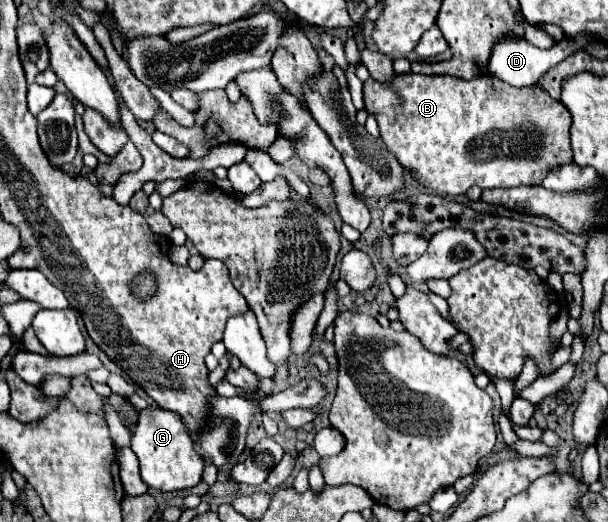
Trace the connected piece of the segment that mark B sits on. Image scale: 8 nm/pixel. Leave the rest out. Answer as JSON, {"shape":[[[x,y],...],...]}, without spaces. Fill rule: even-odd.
{"shape":[[[406,73],[394,75],[386,83],[368,79],[364,83],[364,105],[376,117],[386,147],[420,185],[440,191],[440,195],[460,195],[472,185],[480,189],[540,185],[552,167],[572,161],[570,113],[540,85],[518,89],[492,75],[464,81],[450,75]]]}

